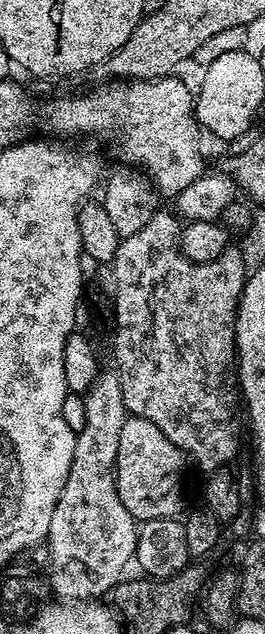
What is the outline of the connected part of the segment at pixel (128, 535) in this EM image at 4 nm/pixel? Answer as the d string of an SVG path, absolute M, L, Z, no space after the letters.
M101 372L96 377L95 382L88 387L83 395L84 407L86 408L86 424L82 424L82 428L76 431L76 443L74 444L74 460L70 460L70 472L66 476L66 484L62 488L62 496L58 496L58 504L54 508L54 516L50 516L50 528L48 529L48 537L46 539L46 549L48 552L47 569L52 570L52 586L50 582L50 590L53 590L55 597L60 600L67 600L72 604L79 604L89 600L100 600L111 591L117 582L125 577L124 569L127 568L136 556L136 532L138 523L135 518L130 516L130 512L126 512L126 504L122 504L122 500L116 491L116 461L118 460L118 439L122 437L122 424L126 417L124 401L122 400L122 384L120 376L115 372Z

